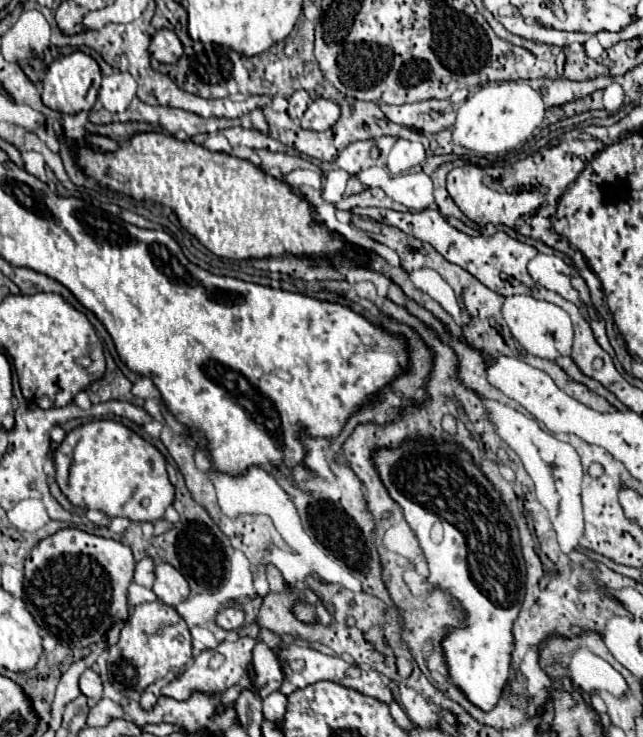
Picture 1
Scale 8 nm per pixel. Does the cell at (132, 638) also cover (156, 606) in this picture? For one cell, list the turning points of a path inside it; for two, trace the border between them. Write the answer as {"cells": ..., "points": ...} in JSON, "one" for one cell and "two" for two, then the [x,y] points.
{"cells":"one","points":[[142,620]]}

